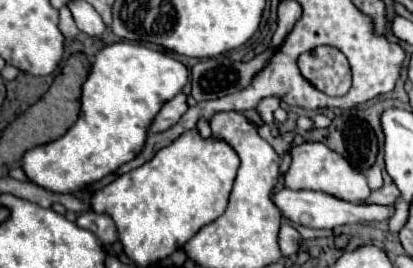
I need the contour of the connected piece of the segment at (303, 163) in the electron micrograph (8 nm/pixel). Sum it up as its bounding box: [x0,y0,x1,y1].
[284,143,370,201]

